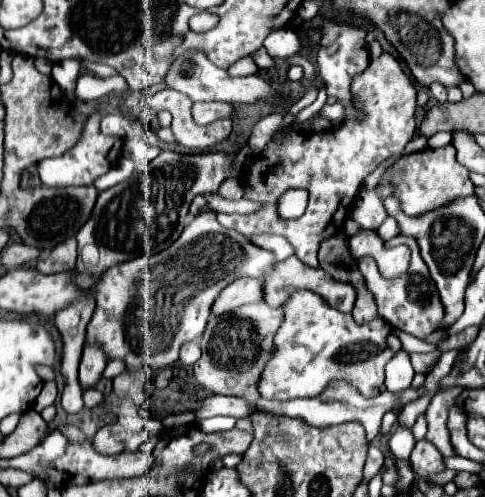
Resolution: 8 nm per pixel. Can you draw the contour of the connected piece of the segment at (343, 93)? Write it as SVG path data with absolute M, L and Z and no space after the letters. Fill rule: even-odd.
M327 21L323 29L323 41L317 51L317 67L319 67L319 79L327 85L327 95L337 97L343 101L345 118L356 119L360 122L364 119L364 113L353 106L353 93L351 93L351 81L355 75L363 73L369 65L367 55L367 43L365 43L365 31L349 25L333 25Z

